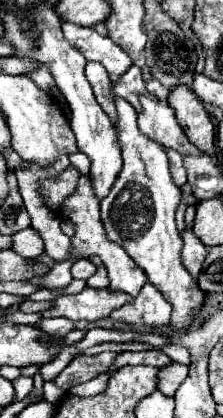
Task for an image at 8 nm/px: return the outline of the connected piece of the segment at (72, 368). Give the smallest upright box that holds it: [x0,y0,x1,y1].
[54,351,118,391]

